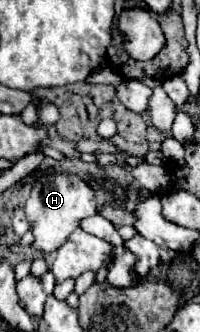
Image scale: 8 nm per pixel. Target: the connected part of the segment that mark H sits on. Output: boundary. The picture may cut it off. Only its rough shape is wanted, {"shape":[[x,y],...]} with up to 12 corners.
{"shape":[[41,174],[25,214],[33,246],[59,248],[97,212],[77,174]]}

